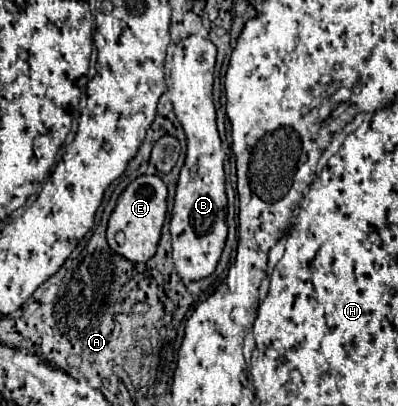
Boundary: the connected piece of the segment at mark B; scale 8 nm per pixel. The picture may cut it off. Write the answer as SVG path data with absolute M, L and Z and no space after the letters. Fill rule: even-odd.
M191 35L175 45L171 59L171 103L187 137L187 157L177 181L169 231L173 239L175 271L181 279L189 281L209 277L215 271L227 239L227 197L223 171L225 153L221 149L221 139L215 127L215 105L211 99L215 57L217 49L211 41L199 35Z

